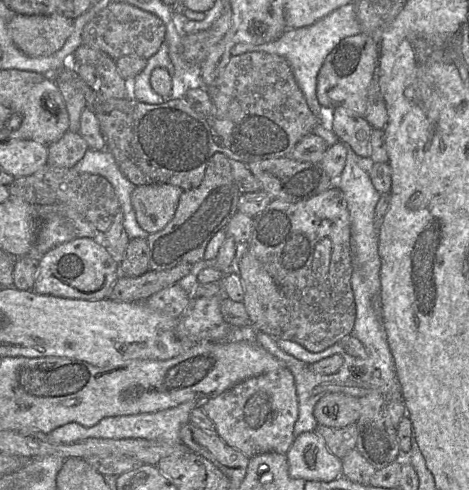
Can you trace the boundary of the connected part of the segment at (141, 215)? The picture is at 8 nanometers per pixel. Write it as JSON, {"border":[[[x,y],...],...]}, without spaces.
{"border":[[[170,184],[136,186],[131,203],[140,227],[149,234],[162,230],[173,218],[183,191]]]}

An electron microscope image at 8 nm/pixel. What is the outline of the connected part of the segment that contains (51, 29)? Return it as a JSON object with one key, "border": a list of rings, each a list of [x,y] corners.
{"border":[[[15,14],[7,24],[14,45],[33,58],[60,50],[73,31],[73,19],[61,15]]]}

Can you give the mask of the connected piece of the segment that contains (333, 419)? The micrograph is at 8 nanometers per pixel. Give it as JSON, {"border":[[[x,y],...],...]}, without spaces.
{"border":[[[329,393],[318,400],[313,414],[318,424],[339,429],[356,423],[360,409],[358,397],[344,393]]]}

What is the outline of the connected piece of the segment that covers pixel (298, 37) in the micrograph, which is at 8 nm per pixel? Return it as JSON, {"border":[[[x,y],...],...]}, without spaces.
{"border":[[[351,1],[333,10],[310,26],[287,29],[278,39],[272,42],[259,45],[237,43],[231,50],[231,56],[237,56],[247,52],[265,52],[285,58],[292,69],[299,88],[305,96],[310,110],[319,117],[321,121],[325,111],[317,99],[316,87],[318,73],[328,54],[342,39],[360,32],[361,29],[356,17],[355,4]]]}

